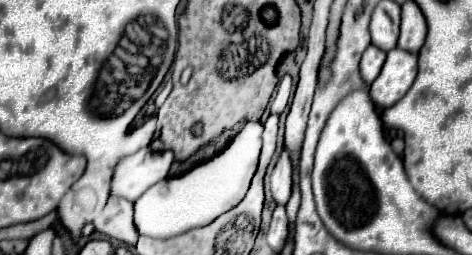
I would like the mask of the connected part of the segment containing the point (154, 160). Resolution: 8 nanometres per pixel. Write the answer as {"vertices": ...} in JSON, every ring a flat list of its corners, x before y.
{"vertices":[[142,148,140,152,122,158,118,168,114,170,112,196,122,196,130,202,136,202,150,186,164,180,168,176,172,164,172,152,154,152,150,148]]}

